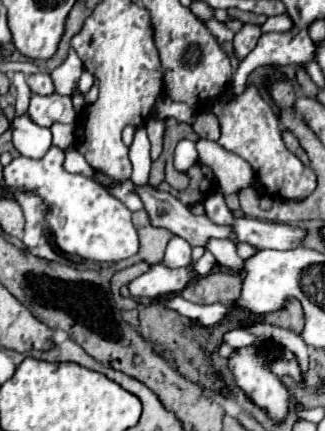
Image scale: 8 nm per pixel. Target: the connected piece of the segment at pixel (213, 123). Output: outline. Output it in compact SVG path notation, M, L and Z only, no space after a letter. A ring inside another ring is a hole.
M201 112L197 120L193 122L193 130L207 140L217 140L219 138L219 120L211 112Z

